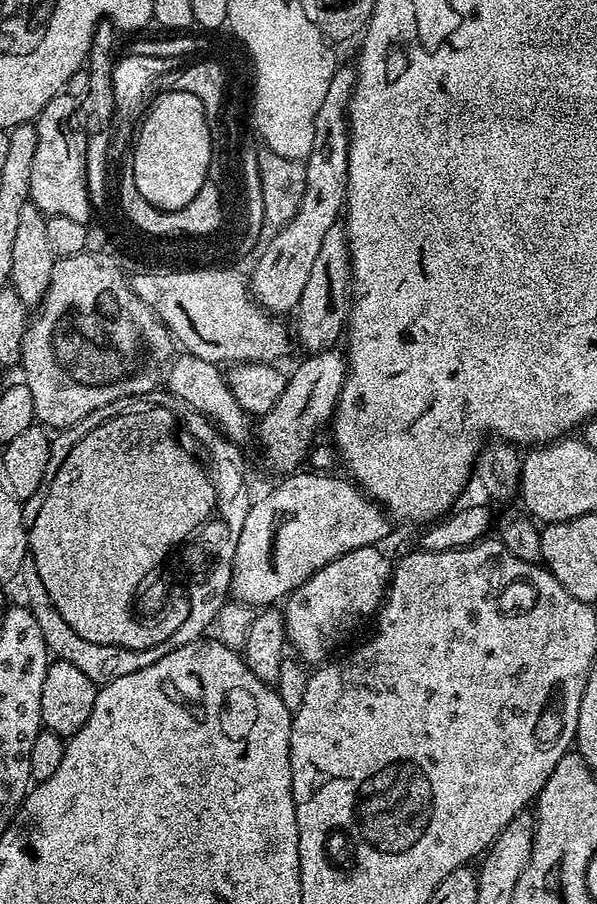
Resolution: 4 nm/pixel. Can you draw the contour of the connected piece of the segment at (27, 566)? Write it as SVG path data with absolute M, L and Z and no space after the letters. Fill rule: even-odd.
M31 558L24 561L22 569L22 581L24 580L24 592L28 595L26 599L27 607L31 608L34 618L38 618L38 626L42 630L42 638L46 638L46 646L49 653L55 659L70 662L70 666L78 666L86 678L90 678L97 686L103 686L114 682L114 678L126 678L126 674L134 674L134 670L154 666L158 658L162 658L168 653L169 648L157 648L152 653L141 653L141 656L133 654L122 654L122 652L112 651L111 649L95 648L92 642L86 638L78 638L78 634L66 623L66 618L58 614L50 594L46 594L46 586L42 586L42 578L38 578L38 570L34 566ZM110 666L120 666L120 668L110 668Z

